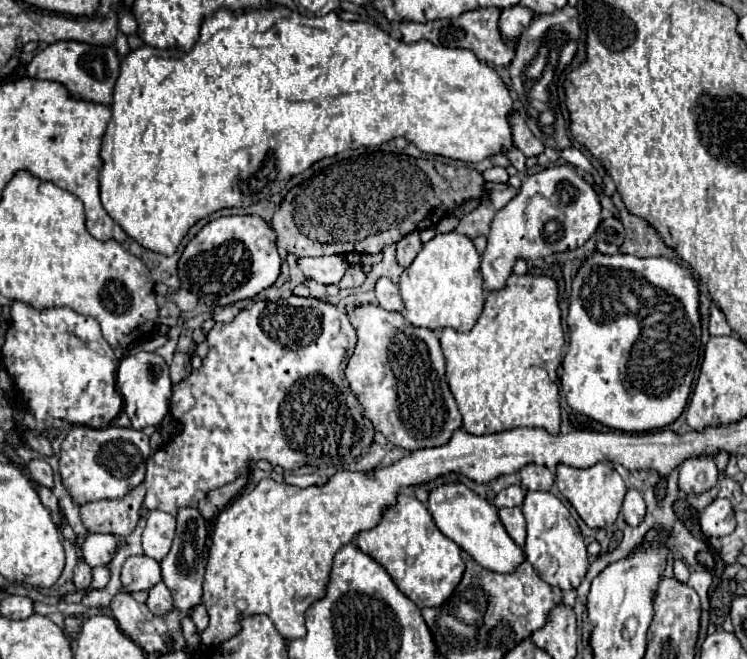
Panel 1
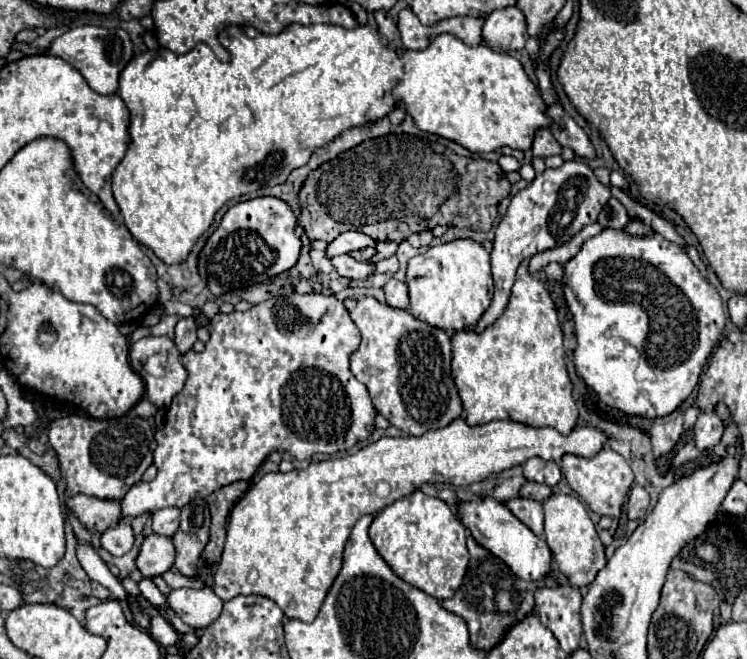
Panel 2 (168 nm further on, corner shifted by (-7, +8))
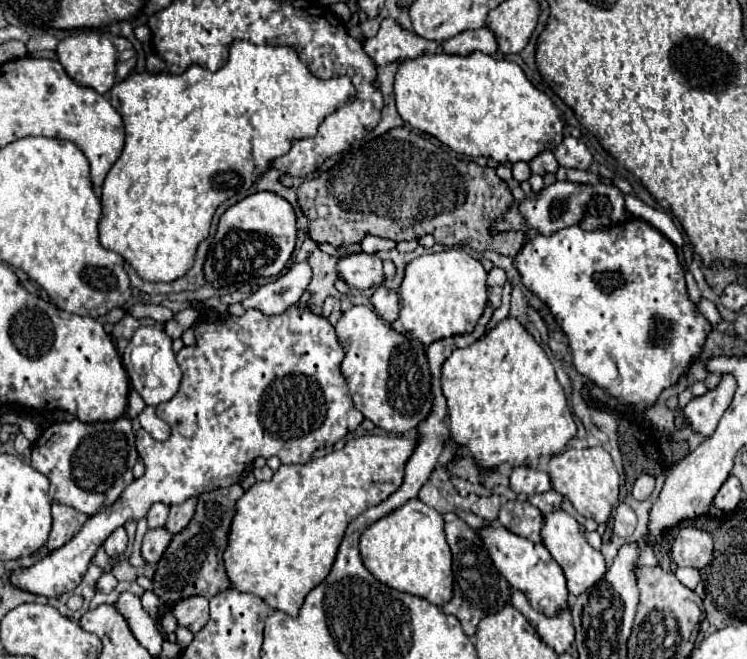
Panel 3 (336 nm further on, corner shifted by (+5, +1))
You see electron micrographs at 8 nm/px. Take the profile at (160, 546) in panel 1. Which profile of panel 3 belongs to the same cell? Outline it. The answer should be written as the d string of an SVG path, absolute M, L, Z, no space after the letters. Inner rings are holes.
M154 503L146 515L148 519L148 529L158 529L158 527L164 527L166 525L166 519L168 519L168 505L164 503Z

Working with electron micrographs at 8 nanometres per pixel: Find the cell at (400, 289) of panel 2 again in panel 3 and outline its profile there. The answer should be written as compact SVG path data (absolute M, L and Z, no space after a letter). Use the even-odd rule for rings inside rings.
M380 285L380 287L374 291L374 295L370 297L370 301L372 301L376 313L378 313L384 321L392 323L394 319L398 319L398 293L394 293L392 289L386 289L384 285Z

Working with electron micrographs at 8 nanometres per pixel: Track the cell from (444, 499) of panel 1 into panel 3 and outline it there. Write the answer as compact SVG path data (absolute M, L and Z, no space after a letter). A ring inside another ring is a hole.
M486 525L486 527L478 529L478 535L480 535L490 559L494 561L496 569L506 577L510 587L522 591L536 609L540 609L546 615L552 615L568 605L566 603L568 589L566 589L562 569L560 569L560 565L556 565L556 561L552 559L552 555L548 553L548 549L544 545L536 545L536 543L528 541L526 537L520 537L520 535L512 533L510 529L496 527L496 525Z

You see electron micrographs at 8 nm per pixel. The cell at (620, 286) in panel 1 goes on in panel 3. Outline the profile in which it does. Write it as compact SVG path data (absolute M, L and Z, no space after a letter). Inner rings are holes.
M630 219L622 225L614 225L606 231L582 231L578 225L574 227L568 227L568 229L562 229L560 233L554 233L552 237L540 237L536 235L518 255L516 255L516 267L522 275L522 281L524 285L532 291L532 293L538 293L538 297L550 307L552 315L556 317L556 323L562 327L562 331L566 333L568 341L570 341L570 349L572 349L572 355L574 355L574 367L580 375L592 379L600 389L604 389L610 397L616 397L628 405L654 405L660 397L660 393L678 383L678 379L688 371L688 365L700 355L704 343L706 343L706 337L708 333L712 331L712 325L698 313L698 307L696 303L690 299L688 291L686 291L686 281L684 281L684 269L678 261L678 255L676 255L676 249L674 245L670 243L668 237L664 237L658 229L654 229L650 223L642 221L642 219Z

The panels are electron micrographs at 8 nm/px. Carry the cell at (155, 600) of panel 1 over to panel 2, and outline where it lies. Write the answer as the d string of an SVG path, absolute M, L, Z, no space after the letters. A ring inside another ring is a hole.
M210 586L204 588L180 588L168 596L172 610L192 628L210 626L222 612L222 600Z

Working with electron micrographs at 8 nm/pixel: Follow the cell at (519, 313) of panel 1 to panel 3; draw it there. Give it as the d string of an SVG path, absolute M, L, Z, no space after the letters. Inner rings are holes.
M506 317L470 347L456 349L442 365L440 385L448 403L450 437L468 447L484 469L494 469L504 461L516 467L530 465L538 457L552 457L576 435L576 423L550 359L516 317Z

